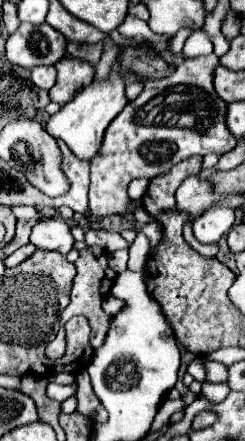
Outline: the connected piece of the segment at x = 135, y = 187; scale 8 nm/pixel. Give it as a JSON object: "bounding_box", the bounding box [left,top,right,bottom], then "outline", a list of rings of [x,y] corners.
{"bounding_box":[128,178,150,200],"outline":[[[150,178],[134,180],[134,182],[128,186],[128,194],[130,194],[130,198],[134,198],[134,200],[142,198],[142,196],[146,194],[146,190],[148,190],[148,184],[150,184]]]}

